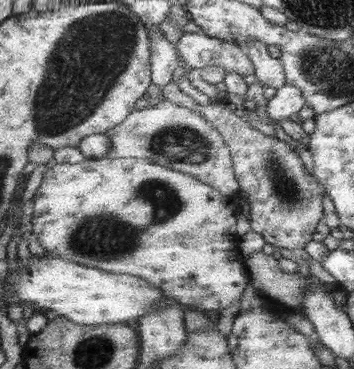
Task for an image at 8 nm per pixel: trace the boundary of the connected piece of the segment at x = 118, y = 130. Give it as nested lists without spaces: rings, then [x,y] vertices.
[[[163,99],[159,104],[137,110],[126,122],[107,133],[113,141],[107,157],[146,158],[200,178],[226,196],[239,194],[242,187],[235,170],[231,146],[215,124],[205,115],[190,109]]]

